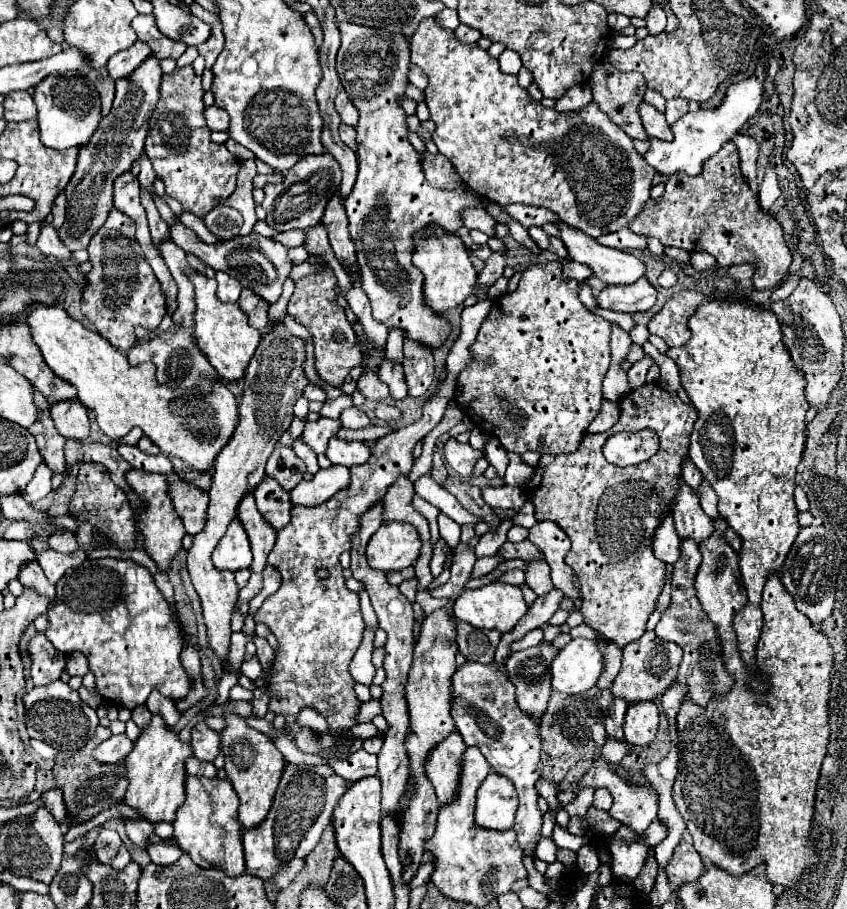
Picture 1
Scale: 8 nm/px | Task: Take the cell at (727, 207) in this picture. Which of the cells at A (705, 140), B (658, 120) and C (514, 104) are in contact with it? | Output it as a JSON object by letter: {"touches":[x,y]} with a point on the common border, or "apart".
{"A":{"touches":[702,163]},"B":"apart","C":{"touches":[635,216]}}

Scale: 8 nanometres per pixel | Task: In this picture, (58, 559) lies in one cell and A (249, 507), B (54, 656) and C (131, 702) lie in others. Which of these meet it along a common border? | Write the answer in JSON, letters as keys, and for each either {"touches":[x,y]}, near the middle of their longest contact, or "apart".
{"A":"apart","B":"apart","C":{"touches":[70,569]}}

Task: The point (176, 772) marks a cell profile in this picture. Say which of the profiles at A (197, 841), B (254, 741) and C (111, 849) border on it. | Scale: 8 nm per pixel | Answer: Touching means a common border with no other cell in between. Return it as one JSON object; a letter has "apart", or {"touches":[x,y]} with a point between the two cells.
{"A":{"touches":[184,799]},"B":"apart","C":"apart"}

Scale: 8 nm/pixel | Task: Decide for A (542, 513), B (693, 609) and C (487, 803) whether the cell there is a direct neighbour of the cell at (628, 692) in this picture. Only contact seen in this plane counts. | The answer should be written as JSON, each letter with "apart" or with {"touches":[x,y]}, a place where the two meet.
{"A":{"touches":[634,640]},"B":{"touches":[676,644]},"C":"apart"}

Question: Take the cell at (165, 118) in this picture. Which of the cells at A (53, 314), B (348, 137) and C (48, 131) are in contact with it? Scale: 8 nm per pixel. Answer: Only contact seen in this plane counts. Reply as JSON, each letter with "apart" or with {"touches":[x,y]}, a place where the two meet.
{"A":"apart","B":"apart","C":"apart"}

